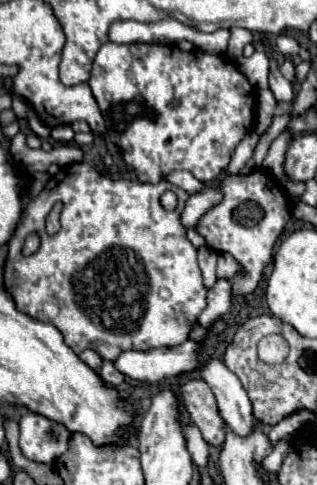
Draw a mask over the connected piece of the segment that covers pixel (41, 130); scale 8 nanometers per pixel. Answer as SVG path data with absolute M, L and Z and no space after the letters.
M29 105L29 111L28 111L28 125L32 132L34 132L36 135L41 137L43 140L48 140L50 137L50 131L51 129L47 127L46 125L43 125L41 121L39 121L38 117L36 116L35 112L33 111L32 107Z

